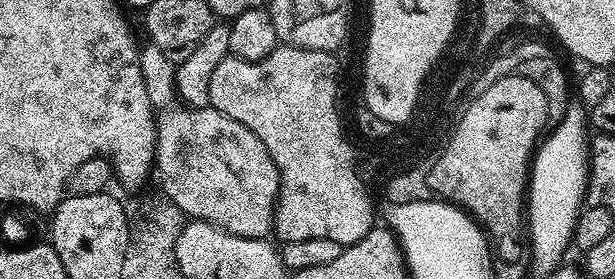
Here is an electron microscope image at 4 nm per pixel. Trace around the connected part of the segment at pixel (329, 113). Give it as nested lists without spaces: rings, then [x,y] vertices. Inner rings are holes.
[[[280,44],[260,61],[246,61],[228,55],[214,69],[213,79],[209,79],[210,108],[249,127],[249,131],[265,143],[265,151],[269,151],[273,163],[277,163],[279,199],[275,202],[273,233],[283,243],[301,239],[333,239],[333,243],[346,247],[358,243],[377,225],[371,197],[363,190],[365,182],[359,177],[357,156],[343,138],[343,125],[339,122],[339,65],[335,57],[334,52]]]

